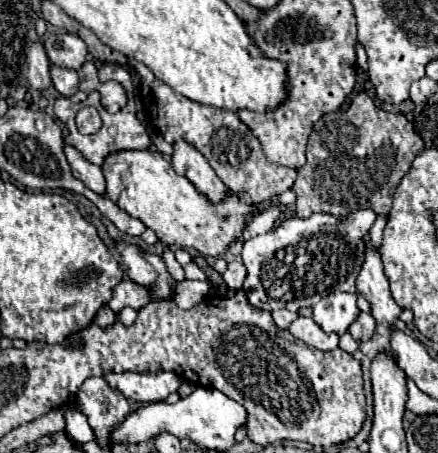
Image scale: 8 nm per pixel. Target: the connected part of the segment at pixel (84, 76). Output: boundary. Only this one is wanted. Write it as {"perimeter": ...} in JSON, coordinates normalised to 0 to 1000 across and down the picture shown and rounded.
{"perimeter":[[[210,132],[192,137],[192,146],[178,155],[178,163],[183,163],[183,199],[210,203],[210,199],[219,199],[228,190],[224,159],[219,159],[219,146],[215,146]]]}

